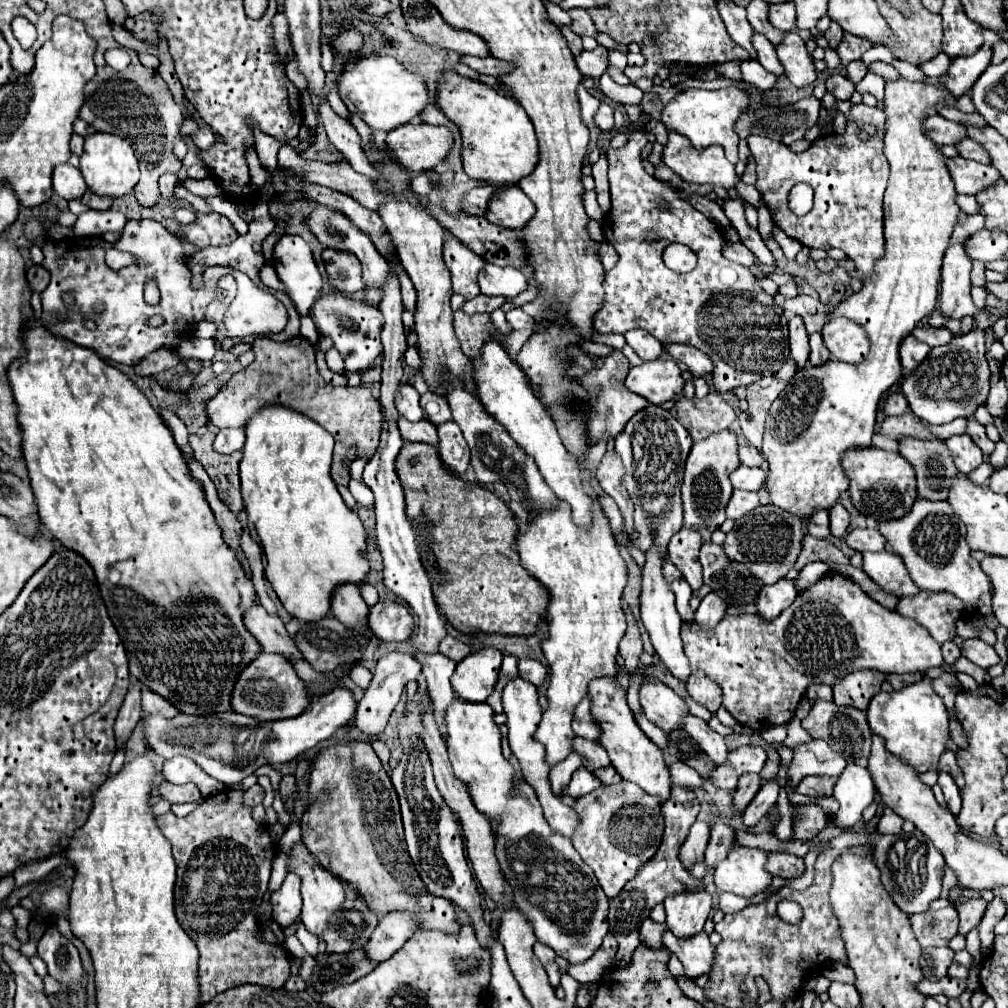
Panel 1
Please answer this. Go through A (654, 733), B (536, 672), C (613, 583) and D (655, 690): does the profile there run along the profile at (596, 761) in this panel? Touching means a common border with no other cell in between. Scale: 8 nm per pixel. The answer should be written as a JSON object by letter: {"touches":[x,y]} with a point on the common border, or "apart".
{"A":"apart","B":"apart","C":{"touches":[572,742]},"D":"apart"}

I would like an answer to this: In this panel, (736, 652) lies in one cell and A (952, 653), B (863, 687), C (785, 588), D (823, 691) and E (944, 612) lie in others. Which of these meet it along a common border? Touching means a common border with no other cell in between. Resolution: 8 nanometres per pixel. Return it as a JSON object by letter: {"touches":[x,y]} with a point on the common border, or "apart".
{"A":{"touches":[941,653]},"B":{"touches":[859,670]},"C":{"touches":[779,614]},"D":{"touches":[818,684]},"E":{"touches":[920,624]}}

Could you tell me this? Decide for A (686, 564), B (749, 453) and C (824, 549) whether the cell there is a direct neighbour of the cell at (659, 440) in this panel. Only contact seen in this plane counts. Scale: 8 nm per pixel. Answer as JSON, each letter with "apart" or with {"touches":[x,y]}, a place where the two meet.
{"A":{"touches":[672,535]},"B":"apart","C":"apart"}

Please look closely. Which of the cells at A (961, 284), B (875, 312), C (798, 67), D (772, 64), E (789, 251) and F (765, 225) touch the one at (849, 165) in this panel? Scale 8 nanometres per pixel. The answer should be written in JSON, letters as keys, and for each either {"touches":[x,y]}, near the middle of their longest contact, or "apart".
{"A":"apart","B":{"touches":[883,195]},"C":"apart","D":"apart","E":{"touches":[788,235]},"F":{"touches":[770,214]}}

